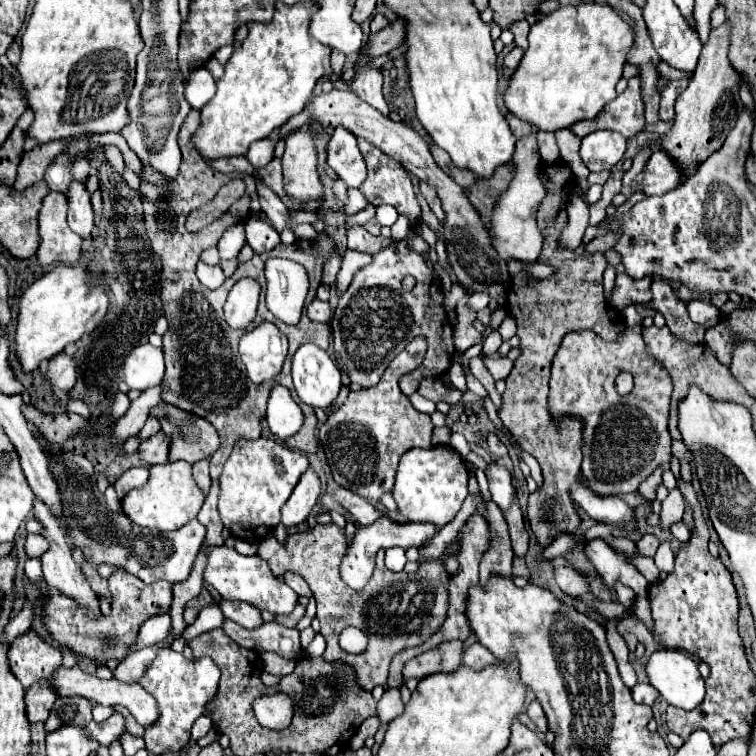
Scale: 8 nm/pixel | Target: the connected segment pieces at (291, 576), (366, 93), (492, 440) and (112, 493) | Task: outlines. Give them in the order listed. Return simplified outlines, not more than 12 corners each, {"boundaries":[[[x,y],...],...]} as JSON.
{"boundaries":[[[284,573],[284,581],[304,597],[312,597],[298,573]],[[366,69],[352,81],[356,97],[388,115],[380,69]],[[488,433],[490,453],[504,457],[508,455],[506,445],[494,435]],[[113,485],[104,492],[105,501],[111,511],[121,511],[118,499]]]}

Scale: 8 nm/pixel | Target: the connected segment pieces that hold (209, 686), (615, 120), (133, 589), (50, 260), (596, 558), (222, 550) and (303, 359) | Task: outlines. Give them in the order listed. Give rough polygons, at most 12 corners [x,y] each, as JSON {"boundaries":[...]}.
{"boundaries":[[[158,653],[138,681],[158,701],[144,735],[162,755],[190,743],[190,729],[216,695],[208,657]],[[640,77],[610,109],[592,121],[578,121],[570,129],[586,137],[598,129],[622,133],[626,139],[644,127]],[[108,579],[110,615],[46,585],[42,623],[60,647],[112,665],[172,603],[170,583]],[[50,191],[38,213],[46,265],[72,265],[82,239],[66,223],[64,193]],[[590,539],[582,551],[604,577],[648,595],[649,583],[604,539]],[[202,543],[222,599],[290,613],[298,595],[258,555]],[[302,345],[292,361],[300,401],[328,409],[342,387],[326,351]]]}

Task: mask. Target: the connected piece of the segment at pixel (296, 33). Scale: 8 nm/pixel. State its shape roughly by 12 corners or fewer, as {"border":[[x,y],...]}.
{"border":[[278,1],[226,63],[192,135],[246,155],[330,71],[314,3]]}

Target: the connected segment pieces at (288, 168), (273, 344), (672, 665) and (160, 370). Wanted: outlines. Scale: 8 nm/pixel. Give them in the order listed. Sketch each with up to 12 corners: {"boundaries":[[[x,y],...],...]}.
{"boundaries":[[[310,127],[286,137],[286,195],[304,205],[322,195]],[[260,323],[240,339],[254,383],[272,379],[286,357],[286,337]],[[672,649],[646,663],[650,685],[674,707],[704,699],[698,663]],[[138,345],[124,361],[130,389],[144,391],[164,377],[162,349]]]}

